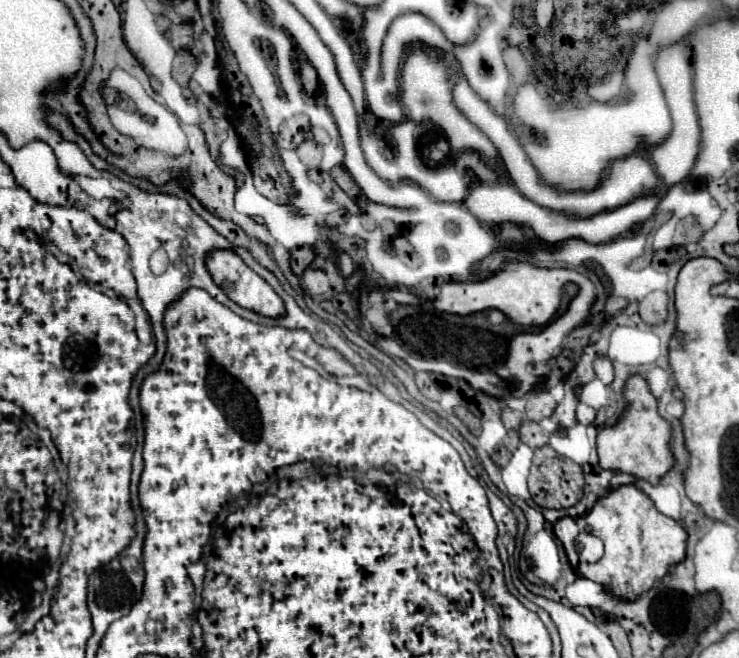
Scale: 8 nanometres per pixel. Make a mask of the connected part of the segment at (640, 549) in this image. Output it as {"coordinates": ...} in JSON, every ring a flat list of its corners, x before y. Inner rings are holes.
{"coordinates":[[634,484,618,486,610,490,606,496,598,498,594,508,578,518,562,518,554,524,554,532,564,544,568,562,576,570,576,574,584,574,584,578,602,584,606,590,610,590,618,600,636,600,642,592,650,590,656,580,660,580,668,568,676,562,682,562,686,556,686,530,680,526,680,522,660,514,654,508,654,502],[576,532,590,532,598,536,604,542,604,558,600,558,596,564,578,562,576,568,576,550,570,540,576,538]]}

